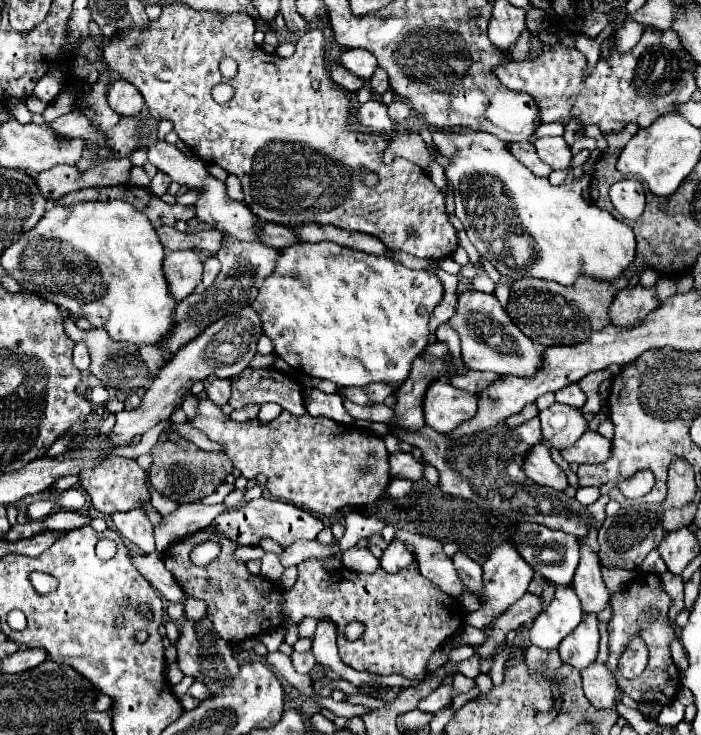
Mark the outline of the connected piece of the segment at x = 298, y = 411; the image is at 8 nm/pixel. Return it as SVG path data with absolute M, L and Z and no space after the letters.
M246 368L232 380L232 408L244 408L246 404L276 402L288 408L294 416L306 414L302 386L290 374L278 372L276 368Z

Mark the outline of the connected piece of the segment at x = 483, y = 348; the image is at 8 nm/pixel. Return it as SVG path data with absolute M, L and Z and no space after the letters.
M476 290L460 292L456 304L456 316L450 318L446 324L460 334L462 358L470 370L490 370L500 376L502 374L530 376L540 366L542 352L528 336L524 336L518 330L518 326L502 310L494 294L484 294Z

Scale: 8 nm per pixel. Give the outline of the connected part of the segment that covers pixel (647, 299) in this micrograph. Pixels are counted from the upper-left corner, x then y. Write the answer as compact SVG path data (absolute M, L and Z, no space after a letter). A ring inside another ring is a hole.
M624 288L618 292L614 302L610 304L610 322L614 326L634 326L634 322L642 322L646 314L658 308L656 288Z

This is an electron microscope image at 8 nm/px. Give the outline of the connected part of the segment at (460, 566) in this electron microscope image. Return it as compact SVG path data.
M456 552L452 556L454 568L458 570L464 586L472 588L472 590L480 590L482 588L482 566L474 560L470 560L464 552Z

